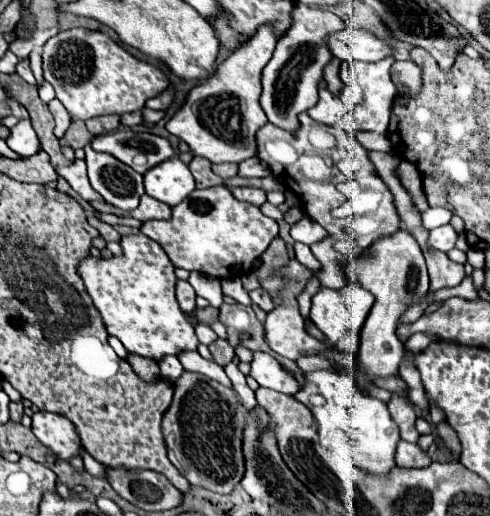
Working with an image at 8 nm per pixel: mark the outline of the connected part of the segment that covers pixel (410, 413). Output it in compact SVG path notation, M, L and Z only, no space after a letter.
M392 395L390 403L388 403L388 411L392 415L392 421L398 425L400 429L400 439L408 441L408 443L418 443L420 433L414 427L416 421L416 413L412 409L412 405L408 403L406 395Z

